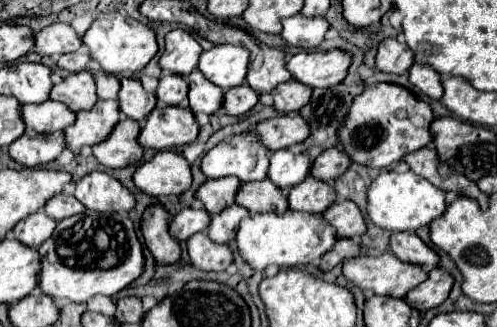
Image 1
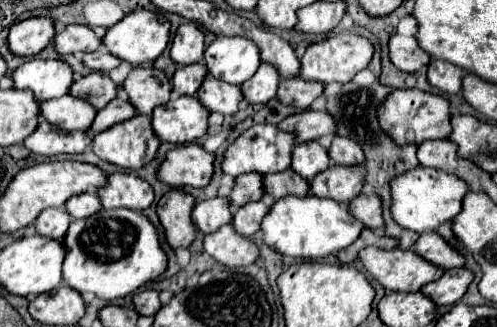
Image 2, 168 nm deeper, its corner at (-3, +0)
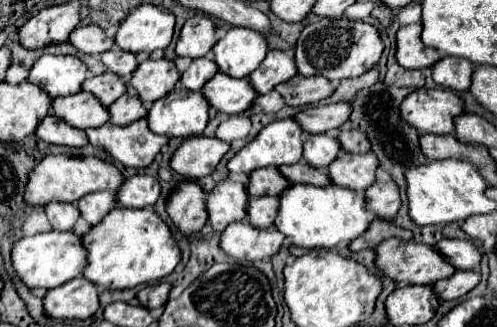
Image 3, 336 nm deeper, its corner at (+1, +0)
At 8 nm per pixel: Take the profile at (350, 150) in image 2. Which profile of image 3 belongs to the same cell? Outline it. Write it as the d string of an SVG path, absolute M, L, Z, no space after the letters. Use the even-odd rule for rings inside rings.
M343 129L339 135L339 145L341 151L351 153L351 155L359 155L359 153L367 153L369 151L369 141L365 139L365 135L361 135L361 131L353 131L353 129Z

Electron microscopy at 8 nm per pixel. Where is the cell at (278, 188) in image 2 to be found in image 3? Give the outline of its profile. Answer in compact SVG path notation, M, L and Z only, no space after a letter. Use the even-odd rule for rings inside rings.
M305 163L285 165L285 167L279 167L279 171L293 185L295 183L307 183L307 185L315 185L315 187L325 187L325 185L331 183L325 171L317 171L313 167L305 167Z

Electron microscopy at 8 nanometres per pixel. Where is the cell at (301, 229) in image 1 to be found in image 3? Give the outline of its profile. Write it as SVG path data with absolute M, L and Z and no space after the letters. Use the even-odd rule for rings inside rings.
M291 185L279 197L279 213L275 219L275 227L285 237L289 237L295 247L333 249L341 241L357 239L373 219L375 215L365 209L363 195L357 195L355 191L337 185L327 187Z

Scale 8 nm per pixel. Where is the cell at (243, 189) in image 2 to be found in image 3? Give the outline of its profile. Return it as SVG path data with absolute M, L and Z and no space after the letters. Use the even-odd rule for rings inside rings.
M263 167L263 169L255 169L249 175L247 193L249 193L249 197L281 195L281 191L285 191L287 187L289 187L289 183L285 183L285 179L281 179L281 173L277 171L277 167Z

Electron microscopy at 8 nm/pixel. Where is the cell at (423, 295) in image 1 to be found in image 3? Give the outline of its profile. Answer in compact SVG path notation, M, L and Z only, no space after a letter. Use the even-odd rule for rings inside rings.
M455 271L451 277L441 279L433 285L433 291L441 301L453 301L469 293L477 283L481 275L477 271Z

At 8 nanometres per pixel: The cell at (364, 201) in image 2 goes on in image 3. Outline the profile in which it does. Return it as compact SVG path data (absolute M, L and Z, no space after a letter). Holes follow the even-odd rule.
M393 181L389 183L373 183L367 191L365 191L365 207L367 211L375 213L379 219L391 221L397 211L399 211L401 199L399 199L399 189Z

